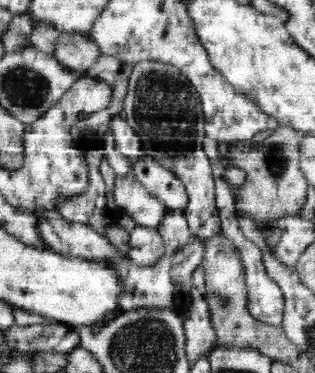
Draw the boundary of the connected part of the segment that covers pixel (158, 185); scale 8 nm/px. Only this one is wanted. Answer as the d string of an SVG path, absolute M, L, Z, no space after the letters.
M149 155L133 165L133 169L137 179L165 205L166 210L186 210L189 197L183 182L174 172L163 168Z

